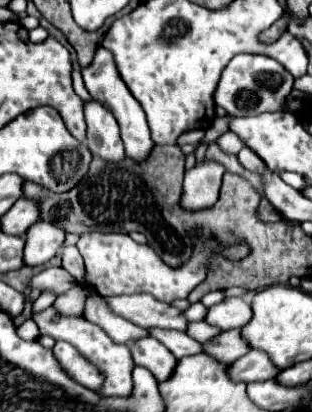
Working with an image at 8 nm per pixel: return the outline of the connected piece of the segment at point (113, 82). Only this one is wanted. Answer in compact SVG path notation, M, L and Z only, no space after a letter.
M103 47L97 49L95 53L95 59L89 67L85 67L83 71L83 81L85 81L85 87L87 91L91 93L91 97L99 103L103 103L103 107L107 107L117 123L119 123L119 129L121 129L121 139L125 143L125 155L129 159L133 159L135 163L143 163L149 159L155 143L151 141L151 135L149 135L149 127L147 127L147 121L145 121L145 113L141 109L141 105L137 103L137 99L131 95L131 91L127 89L127 85L123 83L123 79L119 77L119 71L115 67L115 61L113 61L113 55L109 51L105 51Z

